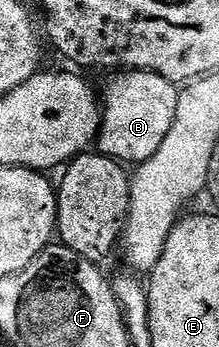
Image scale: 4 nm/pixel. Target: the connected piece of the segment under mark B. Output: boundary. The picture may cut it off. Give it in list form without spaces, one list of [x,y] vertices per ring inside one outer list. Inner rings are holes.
[[[124,69],[101,94],[101,121],[97,139],[98,153],[124,164],[138,164],[149,160],[169,136],[173,116],[177,116],[179,90],[176,83],[151,70]]]

